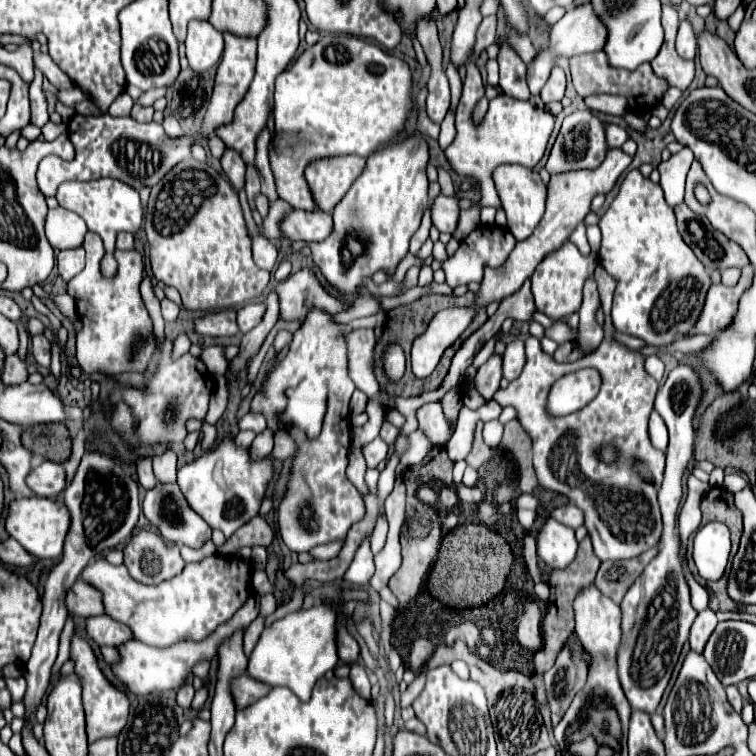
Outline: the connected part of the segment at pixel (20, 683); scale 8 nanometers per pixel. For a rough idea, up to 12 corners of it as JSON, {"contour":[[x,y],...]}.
{"contour":[[8,678],[8,690],[14,702],[21,701],[27,684],[25,678]]}

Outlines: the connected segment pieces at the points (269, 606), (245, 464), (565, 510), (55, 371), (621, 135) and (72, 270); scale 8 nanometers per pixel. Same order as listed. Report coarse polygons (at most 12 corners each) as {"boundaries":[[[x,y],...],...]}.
{"boundaries":[[[273,594],[260,598],[260,615],[267,617],[277,609]],[[226,432],[178,470],[188,504],[226,538],[260,516],[270,456]],[[564,504],[552,512],[558,522],[578,528],[584,512],[574,504]],[[52,342],[50,369],[55,378],[61,377],[62,350]],[[616,124],[606,126],[610,148],[620,148],[630,138]],[[62,250],[58,272],[64,282],[82,272],[84,250]]]}

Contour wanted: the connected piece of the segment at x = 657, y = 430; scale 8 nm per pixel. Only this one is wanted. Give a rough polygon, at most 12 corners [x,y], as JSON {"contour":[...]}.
{"contour":[[652,412],[648,432],[652,444],[666,452],[668,430],[658,412]]}

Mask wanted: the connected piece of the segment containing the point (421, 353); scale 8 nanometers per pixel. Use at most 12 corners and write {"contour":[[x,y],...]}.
{"contour":[[472,308],[432,318],[412,346],[412,372],[426,378],[468,328]]}

